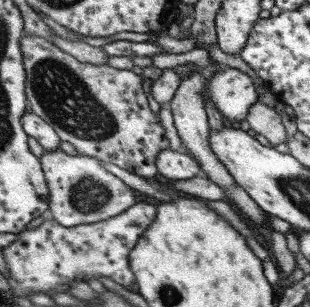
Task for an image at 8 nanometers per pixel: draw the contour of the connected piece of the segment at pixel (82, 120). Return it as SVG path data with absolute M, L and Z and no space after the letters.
M26 33L20 37L20 52L25 74L25 98L30 111L48 123L59 141L70 143L79 155L117 165L140 177L150 178L156 175L155 159L160 151L168 149L168 139L151 111L152 103L138 71L78 62L46 39Z

